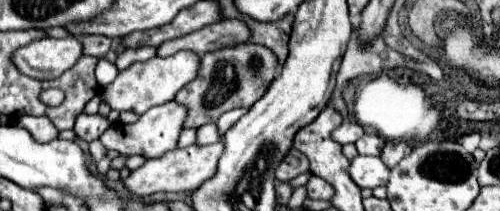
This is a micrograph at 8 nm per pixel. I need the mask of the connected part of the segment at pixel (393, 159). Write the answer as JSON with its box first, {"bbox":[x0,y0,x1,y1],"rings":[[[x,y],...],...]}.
{"bbox":[380,141,408,169],"rings":[[[386,141],[386,147],[382,149],[380,157],[392,169],[406,155],[406,147],[408,147],[408,143],[404,143],[404,141]]]}

